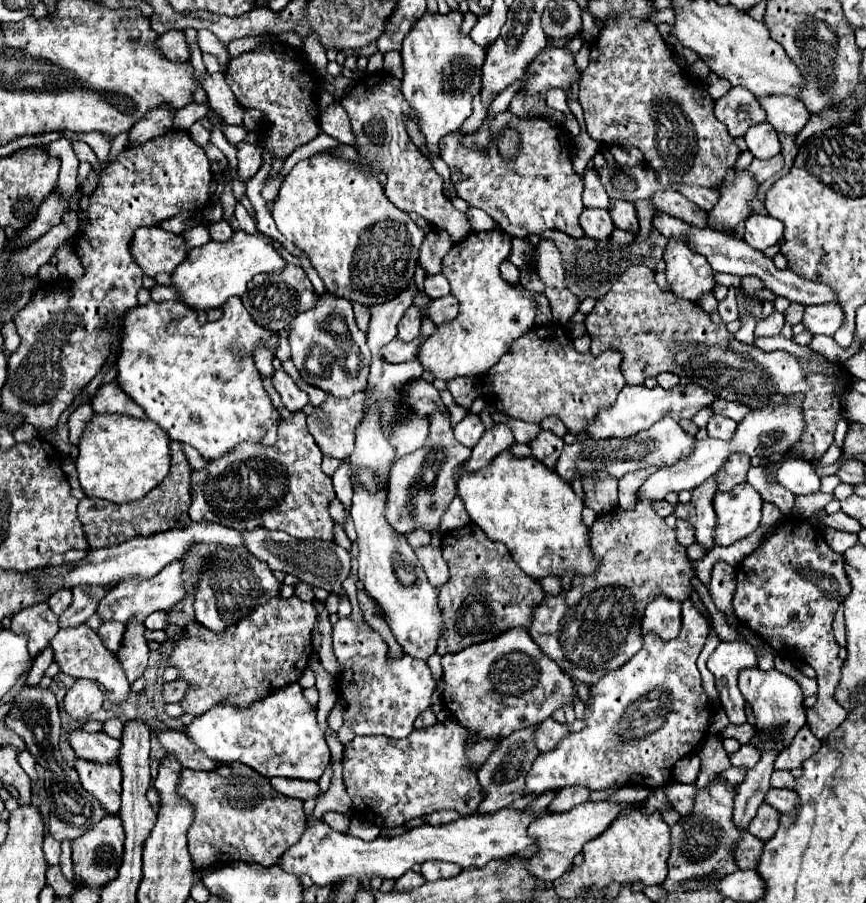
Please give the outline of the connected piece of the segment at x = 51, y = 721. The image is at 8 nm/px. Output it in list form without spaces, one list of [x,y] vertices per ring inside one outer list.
[[[23,687],[21,695],[15,699],[15,707],[5,717],[5,723],[9,729],[13,729],[23,741],[27,751],[35,757],[35,761],[45,769],[45,789],[51,799],[51,815],[49,815],[49,833],[59,839],[77,839],[83,833],[87,833],[93,825],[97,825],[107,811],[101,807],[99,801],[95,801],[79,783],[77,773],[73,767],[69,767],[61,753],[59,753],[59,707],[57,699],[49,689],[41,687]]]

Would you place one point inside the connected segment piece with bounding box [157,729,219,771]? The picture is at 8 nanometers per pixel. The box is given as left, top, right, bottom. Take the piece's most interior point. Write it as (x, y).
(188, 753)

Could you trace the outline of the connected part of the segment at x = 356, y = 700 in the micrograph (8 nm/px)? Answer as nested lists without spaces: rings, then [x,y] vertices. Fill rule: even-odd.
[[[351,617],[339,619],[333,625],[333,649],[335,657],[341,663],[341,679],[339,679],[339,693],[345,701],[345,725],[353,727],[357,735],[385,735],[393,739],[403,739],[411,733],[413,723],[419,713],[423,713],[427,707],[431,707],[431,693],[435,691],[435,681],[431,677],[431,671],[423,659],[411,659],[409,655],[403,655],[397,661],[385,659],[387,655],[387,643],[383,643],[381,635],[375,633],[367,623],[355,625]]]

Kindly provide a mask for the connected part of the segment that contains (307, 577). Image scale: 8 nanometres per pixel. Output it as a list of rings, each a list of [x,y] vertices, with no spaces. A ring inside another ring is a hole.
[[[247,531],[243,533],[245,547],[261,561],[269,565],[271,571],[283,571],[297,575],[301,581],[321,587],[329,593],[345,595],[341,583],[349,575],[349,553],[339,547],[335,541],[309,541],[309,539],[295,539],[281,531]]]

